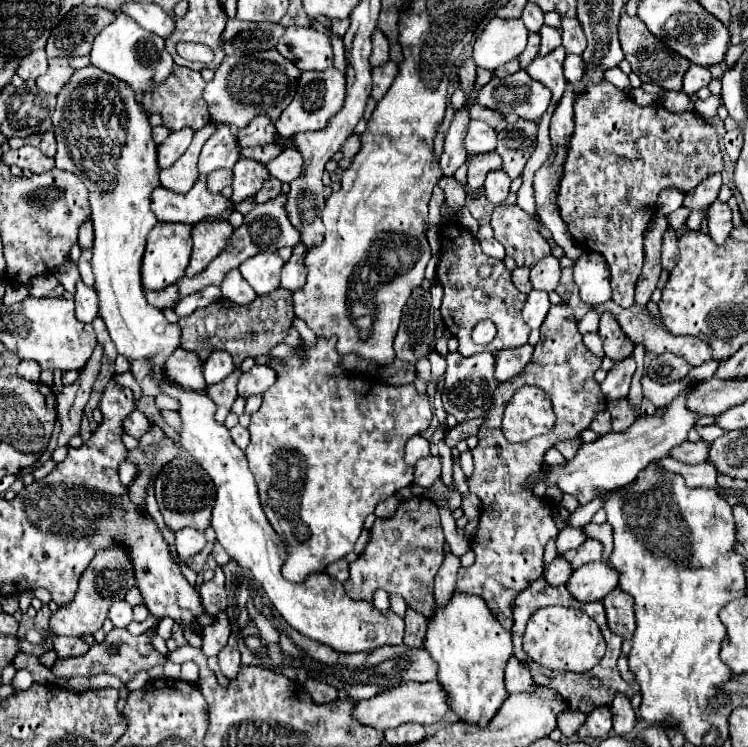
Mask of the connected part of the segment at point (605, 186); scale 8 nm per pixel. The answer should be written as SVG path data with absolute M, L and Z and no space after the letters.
M612 83L588 87L574 105L574 133L568 145L564 163L564 177L558 191L558 207L574 241L588 251L604 255L610 269L612 301L620 307L634 305L634 287L644 261L644 233L656 213L658 193L666 187L676 187L684 193L694 189L702 179L722 171L724 161L718 149L718 137L710 123L702 121L696 113L670 113L662 103L638 107L628 93L616 89Z

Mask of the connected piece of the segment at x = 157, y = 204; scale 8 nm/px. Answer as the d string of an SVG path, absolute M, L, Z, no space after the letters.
M198 177L194 187L184 195L164 187L154 189L152 193L152 211L156 213L158 221L196 225L204 219L222 217L226 209L236 209L236 203L232 203L222 193L210 193L206 189L204 177Z

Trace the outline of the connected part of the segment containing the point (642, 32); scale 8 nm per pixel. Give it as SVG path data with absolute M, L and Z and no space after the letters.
M622 13L620 25L618 25L618 35L620 35L620 45L626 55L626 61L632 65L632 71L644 81L644 83L656 83L668 91L682 91L682 77L690 67L690 61L678 55L674 49L664 45L658 37L654 37L644 21L640 17L630 17L628 13Z

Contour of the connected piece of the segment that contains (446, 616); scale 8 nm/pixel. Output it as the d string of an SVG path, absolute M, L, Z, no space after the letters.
M456 589L448 605L434 605L434 615L428 617L424 647L438 663L438 681L450 697L452 711L460 719L484 727L508 697L504 689L504 667L512 655L510 631L492 617L480 597Z

